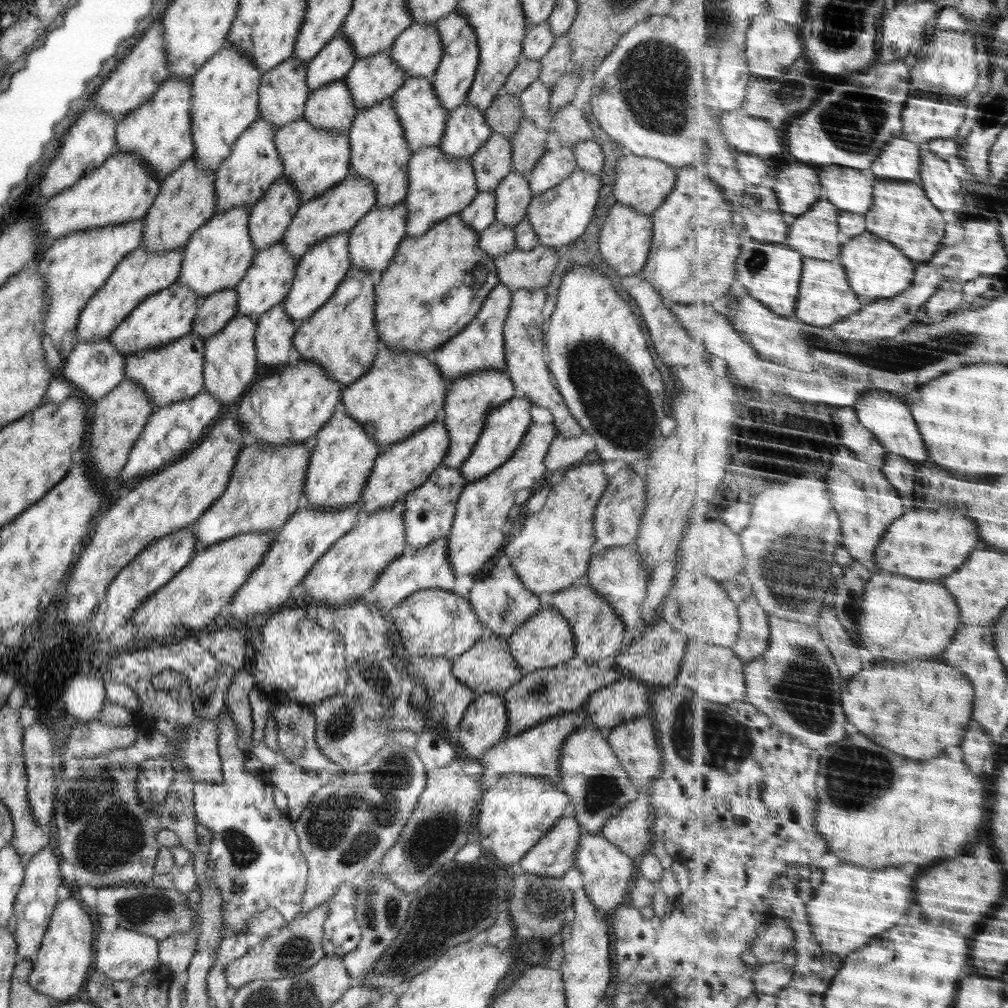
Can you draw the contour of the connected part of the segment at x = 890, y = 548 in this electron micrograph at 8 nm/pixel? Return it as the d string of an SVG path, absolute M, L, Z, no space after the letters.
M908 509L888 531L888 536L879 544L875 563L879 571L906 574L916 579L943 580L944 576L954 574L966 564L970 554L982 544L978 524L974 518L952 512L952 510L914 510Z

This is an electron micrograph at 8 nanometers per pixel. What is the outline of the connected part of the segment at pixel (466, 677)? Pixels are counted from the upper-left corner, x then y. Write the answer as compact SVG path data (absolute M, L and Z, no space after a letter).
M488 633L467 652L457 655L452 660L452 673L456 675L456 680L472 689L474 694L494 693L500 695L515 683L520 682L524 676L515 660L510 653L508 640Z

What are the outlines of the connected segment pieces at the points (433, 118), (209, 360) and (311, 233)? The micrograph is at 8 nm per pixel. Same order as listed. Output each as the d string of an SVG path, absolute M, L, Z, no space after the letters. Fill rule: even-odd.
M410 76L404 84L398 88L397 92L391 96L393 107L399 116L400 124L404 129L404 139L408 141L408 149L418 152L424 147L436 146L441 144L446 130L449 111L446 110L436 96L431 78Z
M236 314L216 334L205 339L203 364L203 390L212 395L223 408L233 408L236 400L244 394L258 378L255 332L256 317Z
M348 176L335 187L318 195L306 203L302 203L292 222L288 225L281 242L299 259L306 251L324 240L327 236L334 236L341 232L349 232L354 225L376 204L376 188L369 180Z

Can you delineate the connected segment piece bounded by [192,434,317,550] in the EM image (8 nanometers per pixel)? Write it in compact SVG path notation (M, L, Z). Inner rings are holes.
M317 434L307 442L289 442L288 444L264 444L261 440L249 440L239 450L232 476L229 478L226 490L212 503L200 519L192 525L197 538L198 550L233 536L247 532L275 532L283 527L292 516L309 506L305 495L306 471L309 465L309 456L317 439Z

